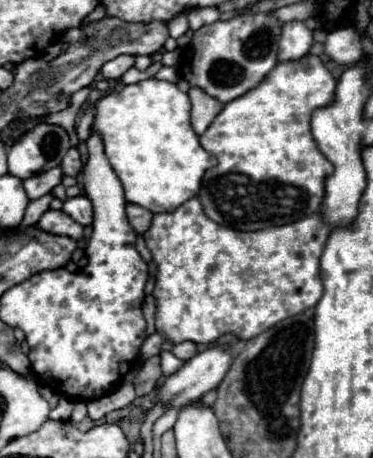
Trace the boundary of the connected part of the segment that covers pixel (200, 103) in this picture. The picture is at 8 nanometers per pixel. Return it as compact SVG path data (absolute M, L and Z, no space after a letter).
M196 87L188 91L188 97L192 101L192 129L196 135L202 135L206 127L214 121L214 117L222 111L224 105Z

